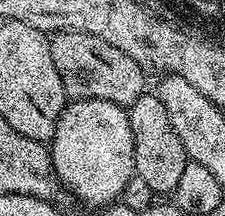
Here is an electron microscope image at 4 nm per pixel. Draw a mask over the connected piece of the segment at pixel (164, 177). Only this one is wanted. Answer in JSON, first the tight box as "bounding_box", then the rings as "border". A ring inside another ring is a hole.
{"bounding_box":[126,94,190,194],"border":[[[145,94],[128,105],[126,111],[130,118],[130,130],[134,134],[135,175],[141,176],[154,194],[175,193],[182,170],[186,170],[190,161],[182,146],[182,138],[178,138],[178,134],[174,134],[174,126],[170,126],[166,106],[162,106],[159,95]]]}

